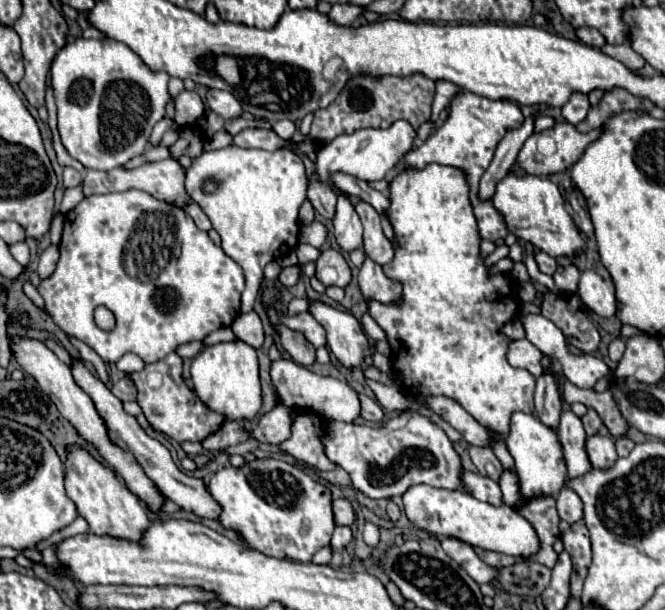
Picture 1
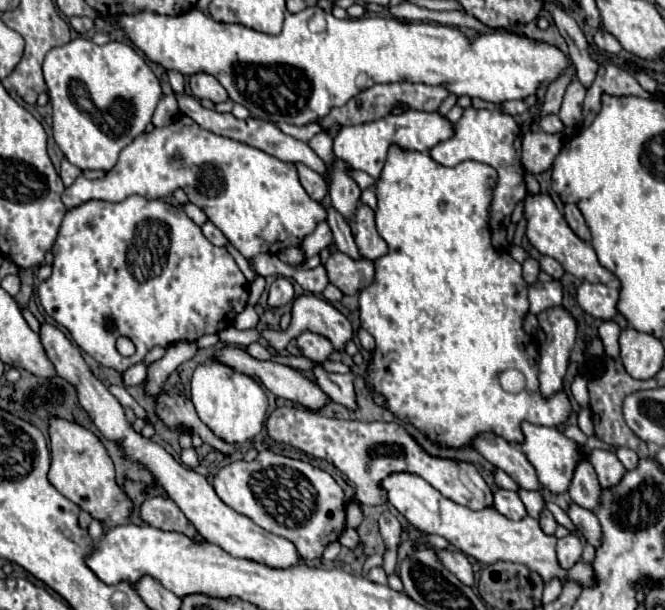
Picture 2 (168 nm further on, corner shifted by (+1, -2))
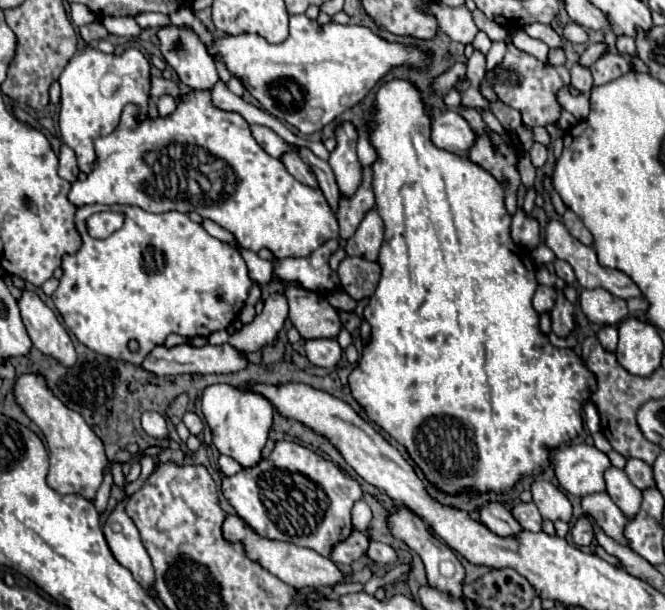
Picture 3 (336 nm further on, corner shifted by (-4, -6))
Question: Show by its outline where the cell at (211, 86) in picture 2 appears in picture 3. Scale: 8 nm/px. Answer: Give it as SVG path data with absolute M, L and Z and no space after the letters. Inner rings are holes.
M166 26L158 32L164 60L176 70L180 80L192 90L212 90L220 80L216 64L206 52L206 44L190 30Z

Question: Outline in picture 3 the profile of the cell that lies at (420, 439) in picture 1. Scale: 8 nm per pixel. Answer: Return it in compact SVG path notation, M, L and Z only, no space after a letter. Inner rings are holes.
M488 502L488 504L480 506L478 514L480 514L480 522L498 536L512 536L522 530L520 524L508 512L508 508L502 506L500 502Z

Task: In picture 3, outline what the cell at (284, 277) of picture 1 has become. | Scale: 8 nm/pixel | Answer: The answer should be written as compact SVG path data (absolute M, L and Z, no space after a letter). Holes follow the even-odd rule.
M272 292L264 300L264 310L254 318L252 324L242 326L240 332L228 334L226 330L214 332L208 336L208 344L220 346L224 342L232 344L238 352L254 352L266 344L272 344L276 340L276 334L284 326L284 320L288 318L288 300L282 292Z

